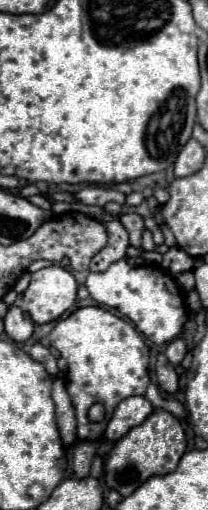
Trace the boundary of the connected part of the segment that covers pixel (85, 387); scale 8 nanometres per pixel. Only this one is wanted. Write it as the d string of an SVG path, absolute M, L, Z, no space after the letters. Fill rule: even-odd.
M83 307L69 317L57 321L49 333L51 345L67 361L67 393L77 413L77 437L81 441L95 441L103 435L107 421L119 401L131 395L145 395L149 385L149 347L143 335L125 319L101 307ZM93 403L103 403L105 419L99 423L89 421L87 411Z

